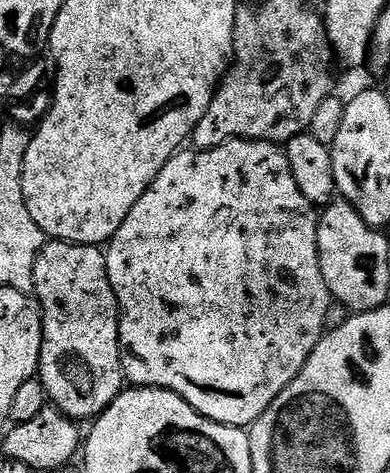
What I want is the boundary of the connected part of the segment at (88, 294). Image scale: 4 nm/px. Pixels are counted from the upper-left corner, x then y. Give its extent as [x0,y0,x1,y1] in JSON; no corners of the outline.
[32,242,126,420]

